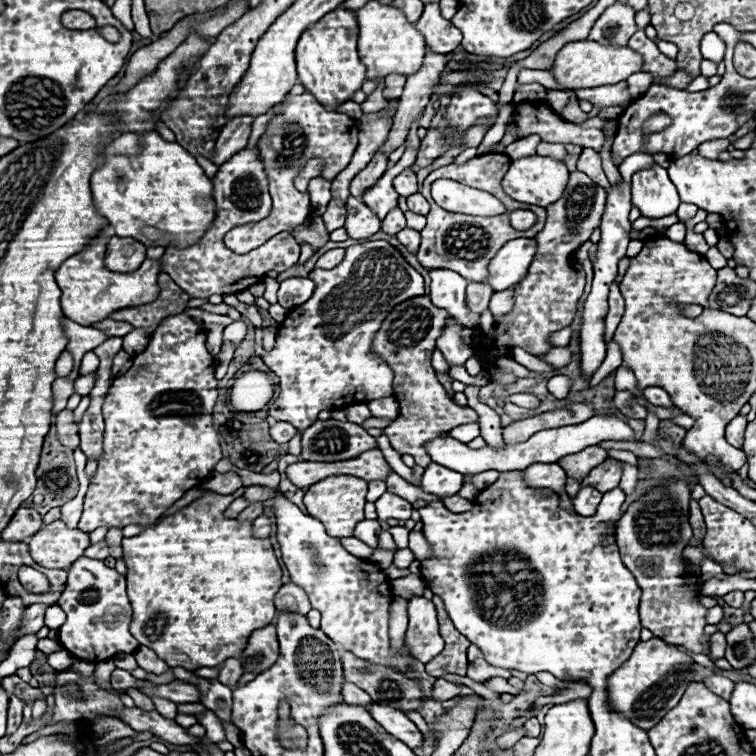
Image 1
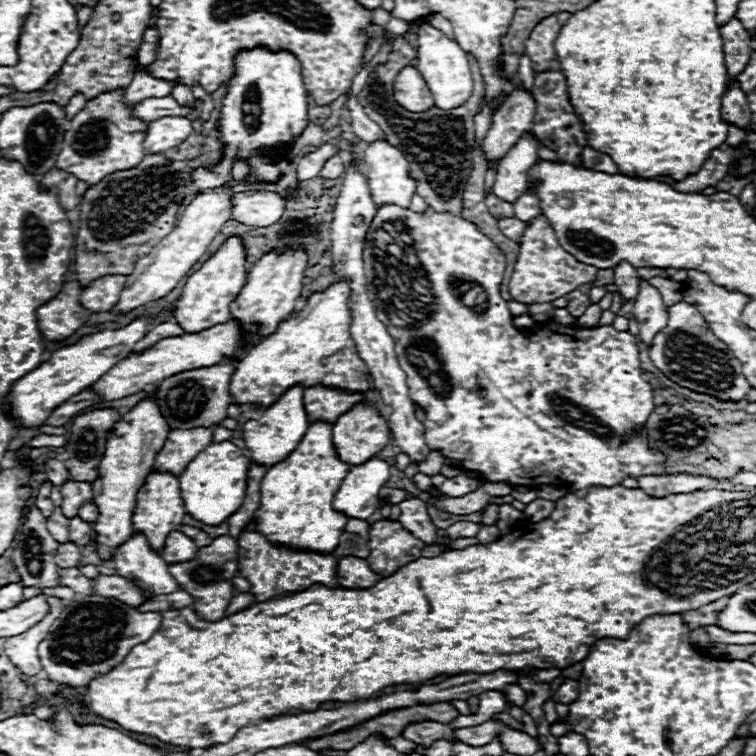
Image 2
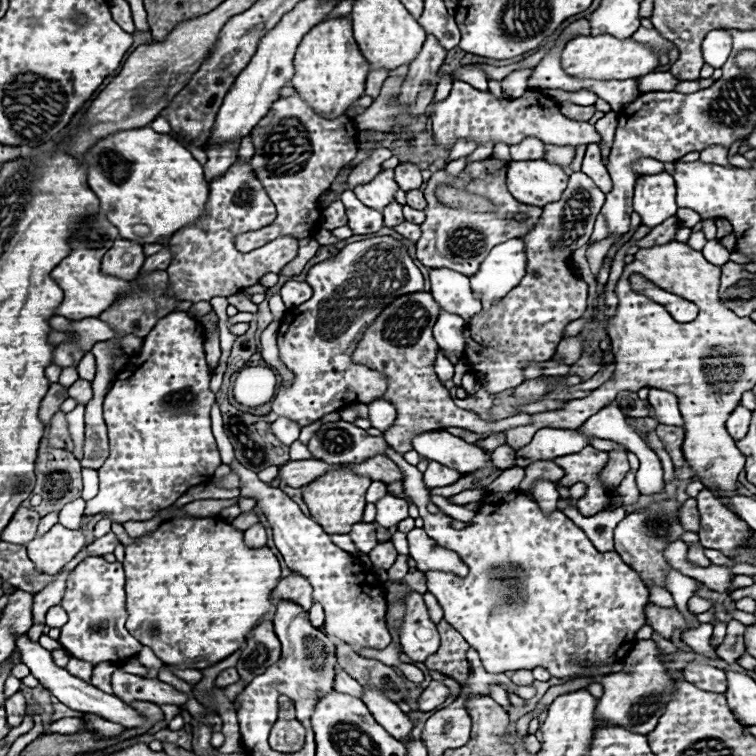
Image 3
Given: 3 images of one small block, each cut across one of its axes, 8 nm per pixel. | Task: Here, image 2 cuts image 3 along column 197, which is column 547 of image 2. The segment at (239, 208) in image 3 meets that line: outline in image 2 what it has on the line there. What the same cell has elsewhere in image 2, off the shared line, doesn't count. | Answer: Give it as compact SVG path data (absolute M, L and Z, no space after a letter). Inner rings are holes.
M540 214L538 218L528 222L522 234L518 260L514 264L514 272L508 288L510 288L512 300L516 302L542 304L542 302L552 302L556 298L562 298L568 292L580 288L582 284L592 284L596 280L596 274L598 274L598 268L582 264L572 254L566 254L566 250L558 244L552 226Z

